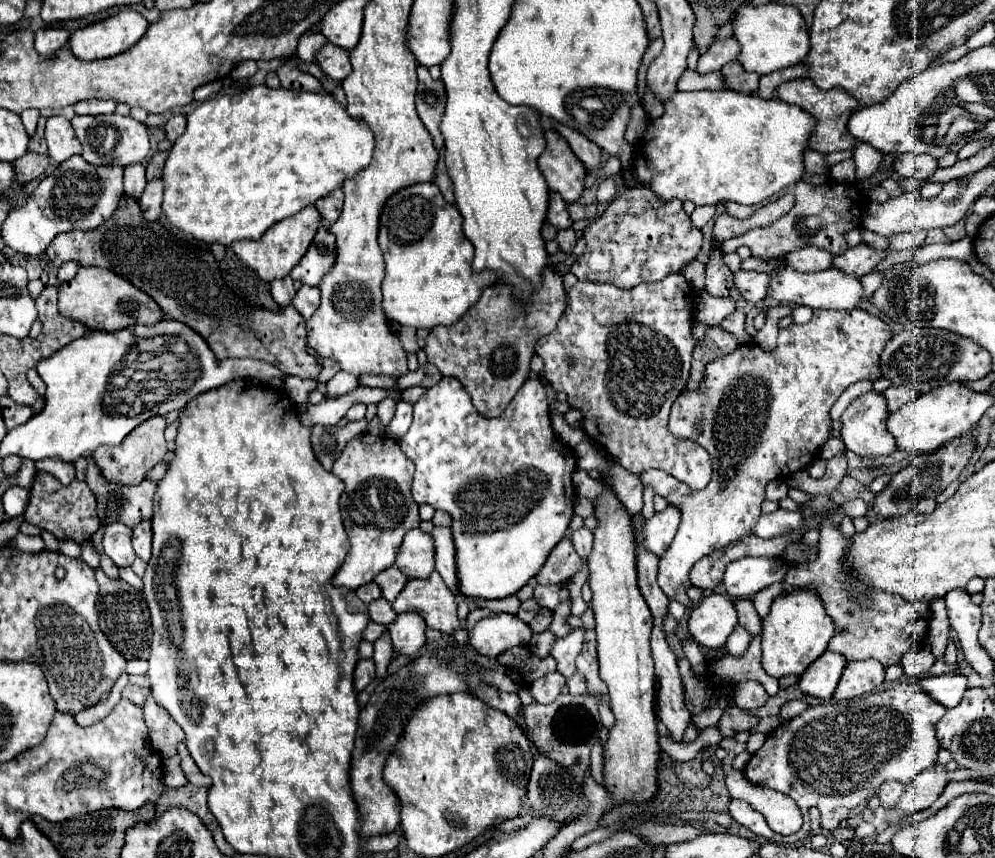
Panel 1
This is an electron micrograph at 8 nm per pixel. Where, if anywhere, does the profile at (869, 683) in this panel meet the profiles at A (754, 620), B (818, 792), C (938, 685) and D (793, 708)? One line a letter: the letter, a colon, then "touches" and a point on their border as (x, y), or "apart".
A: apart
B: touches (854, 697)
C: apart
D: apart

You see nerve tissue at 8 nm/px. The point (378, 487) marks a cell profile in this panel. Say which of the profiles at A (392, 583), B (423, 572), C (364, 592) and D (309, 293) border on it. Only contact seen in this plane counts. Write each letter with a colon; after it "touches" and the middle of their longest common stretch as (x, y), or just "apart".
A: touches (382, 570)
B: touches (402, 542)
C: touches (363, 584)
D: apart

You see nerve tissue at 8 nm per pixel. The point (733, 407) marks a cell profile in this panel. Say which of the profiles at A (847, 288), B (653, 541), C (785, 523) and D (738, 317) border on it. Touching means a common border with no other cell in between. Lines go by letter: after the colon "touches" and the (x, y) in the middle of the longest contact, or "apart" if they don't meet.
A: touches (836, 310)
B: touches (669, 544)
C: touches (756, 523)
D: touches (746, 343)

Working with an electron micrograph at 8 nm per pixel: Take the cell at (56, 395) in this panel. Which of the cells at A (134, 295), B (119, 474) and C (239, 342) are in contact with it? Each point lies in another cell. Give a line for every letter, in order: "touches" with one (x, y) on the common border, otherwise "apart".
A: touches (130, 327)
B: touches (127, 434)
C: touches (226, 358)

